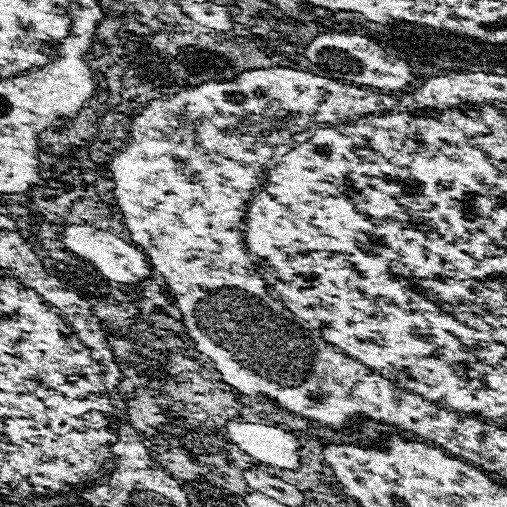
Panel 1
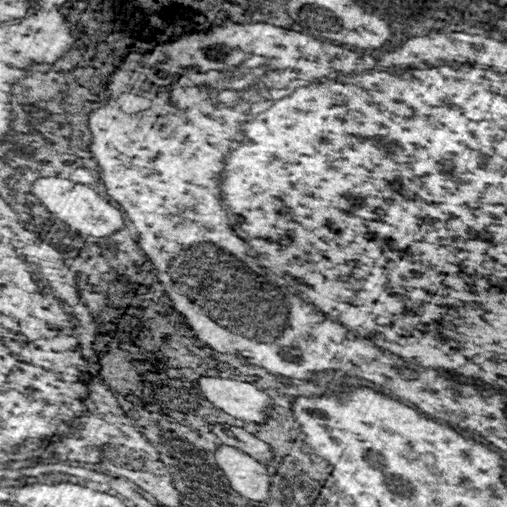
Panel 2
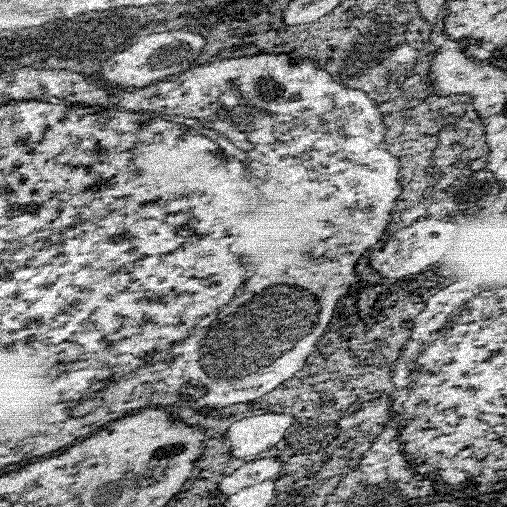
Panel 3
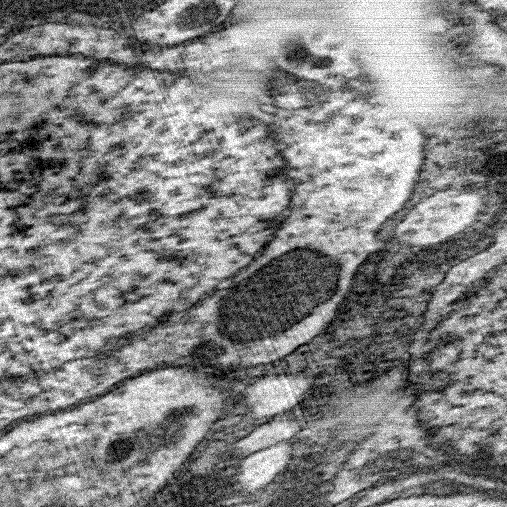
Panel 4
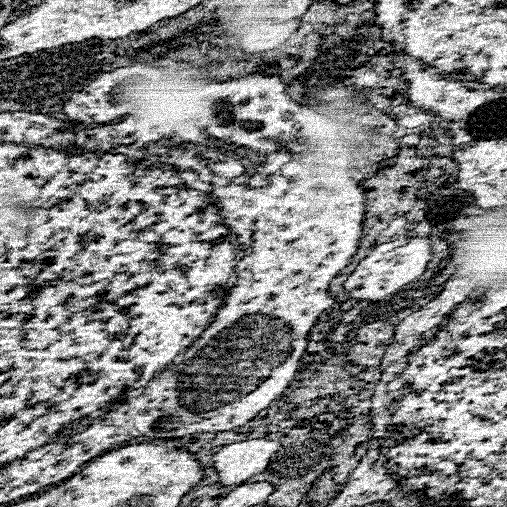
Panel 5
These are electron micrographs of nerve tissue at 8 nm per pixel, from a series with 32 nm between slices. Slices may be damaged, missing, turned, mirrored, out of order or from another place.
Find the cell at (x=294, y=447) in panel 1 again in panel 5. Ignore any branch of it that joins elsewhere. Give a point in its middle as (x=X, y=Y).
(x=235, y=463)

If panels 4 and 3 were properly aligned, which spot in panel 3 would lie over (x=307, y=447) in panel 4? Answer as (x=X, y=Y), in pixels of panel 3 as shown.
(x=296, y=481)

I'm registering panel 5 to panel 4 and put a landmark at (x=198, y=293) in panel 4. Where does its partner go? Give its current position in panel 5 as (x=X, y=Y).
(x=152, y=369)

